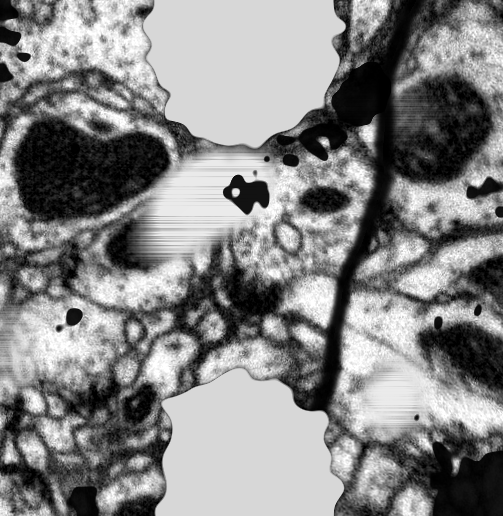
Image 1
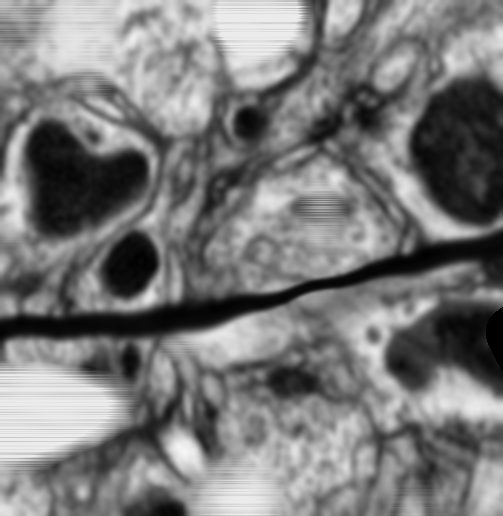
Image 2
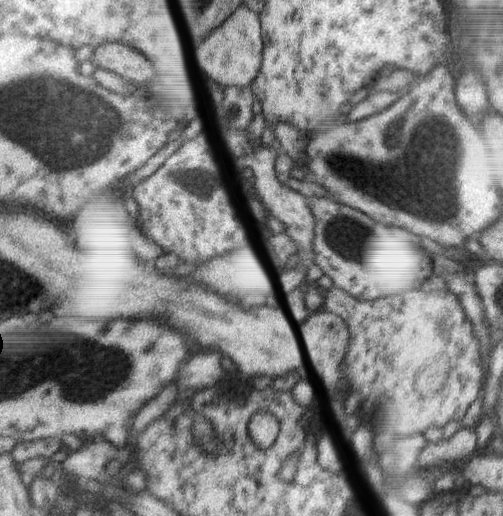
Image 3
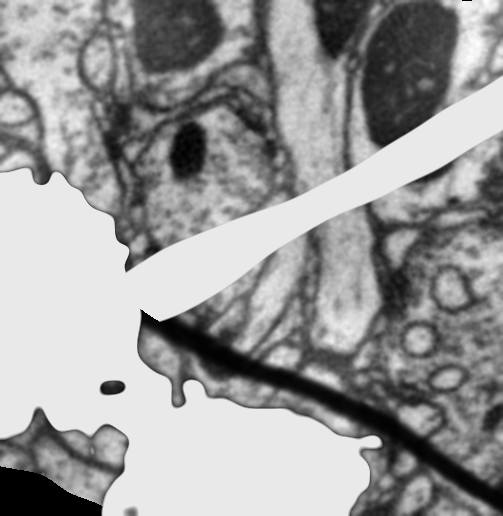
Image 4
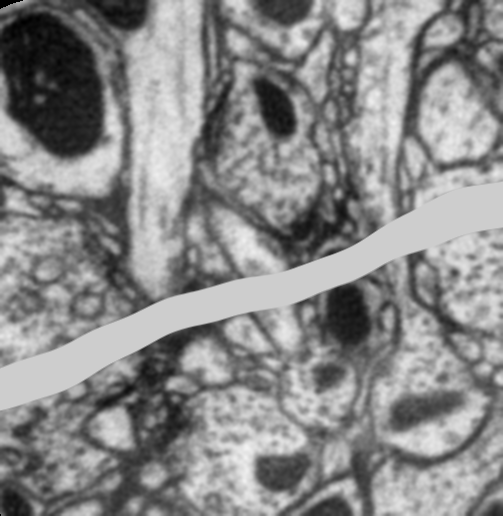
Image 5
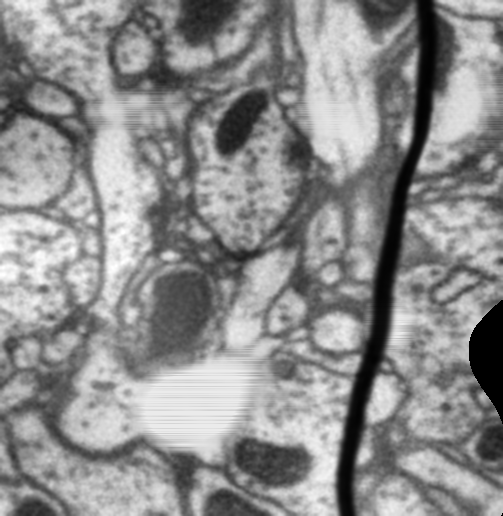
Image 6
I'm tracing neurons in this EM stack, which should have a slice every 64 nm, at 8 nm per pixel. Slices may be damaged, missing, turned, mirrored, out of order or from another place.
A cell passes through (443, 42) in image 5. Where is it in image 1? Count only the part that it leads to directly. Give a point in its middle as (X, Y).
(370, 4)

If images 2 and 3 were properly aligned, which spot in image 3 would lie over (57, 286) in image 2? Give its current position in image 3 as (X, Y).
(440, 264)

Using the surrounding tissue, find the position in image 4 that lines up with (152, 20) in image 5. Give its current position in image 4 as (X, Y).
(316, 33)

